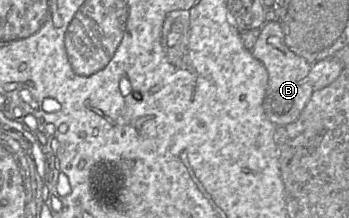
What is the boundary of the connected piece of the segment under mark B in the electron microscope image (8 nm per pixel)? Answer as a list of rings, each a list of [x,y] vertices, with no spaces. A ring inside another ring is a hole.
[[[278,20],[264,23],[251,52],[268,72],[268,85],[263,100],[266,117],[276,126],[296,121],[314,92],[308,77],[312,64],[288,48]]]

